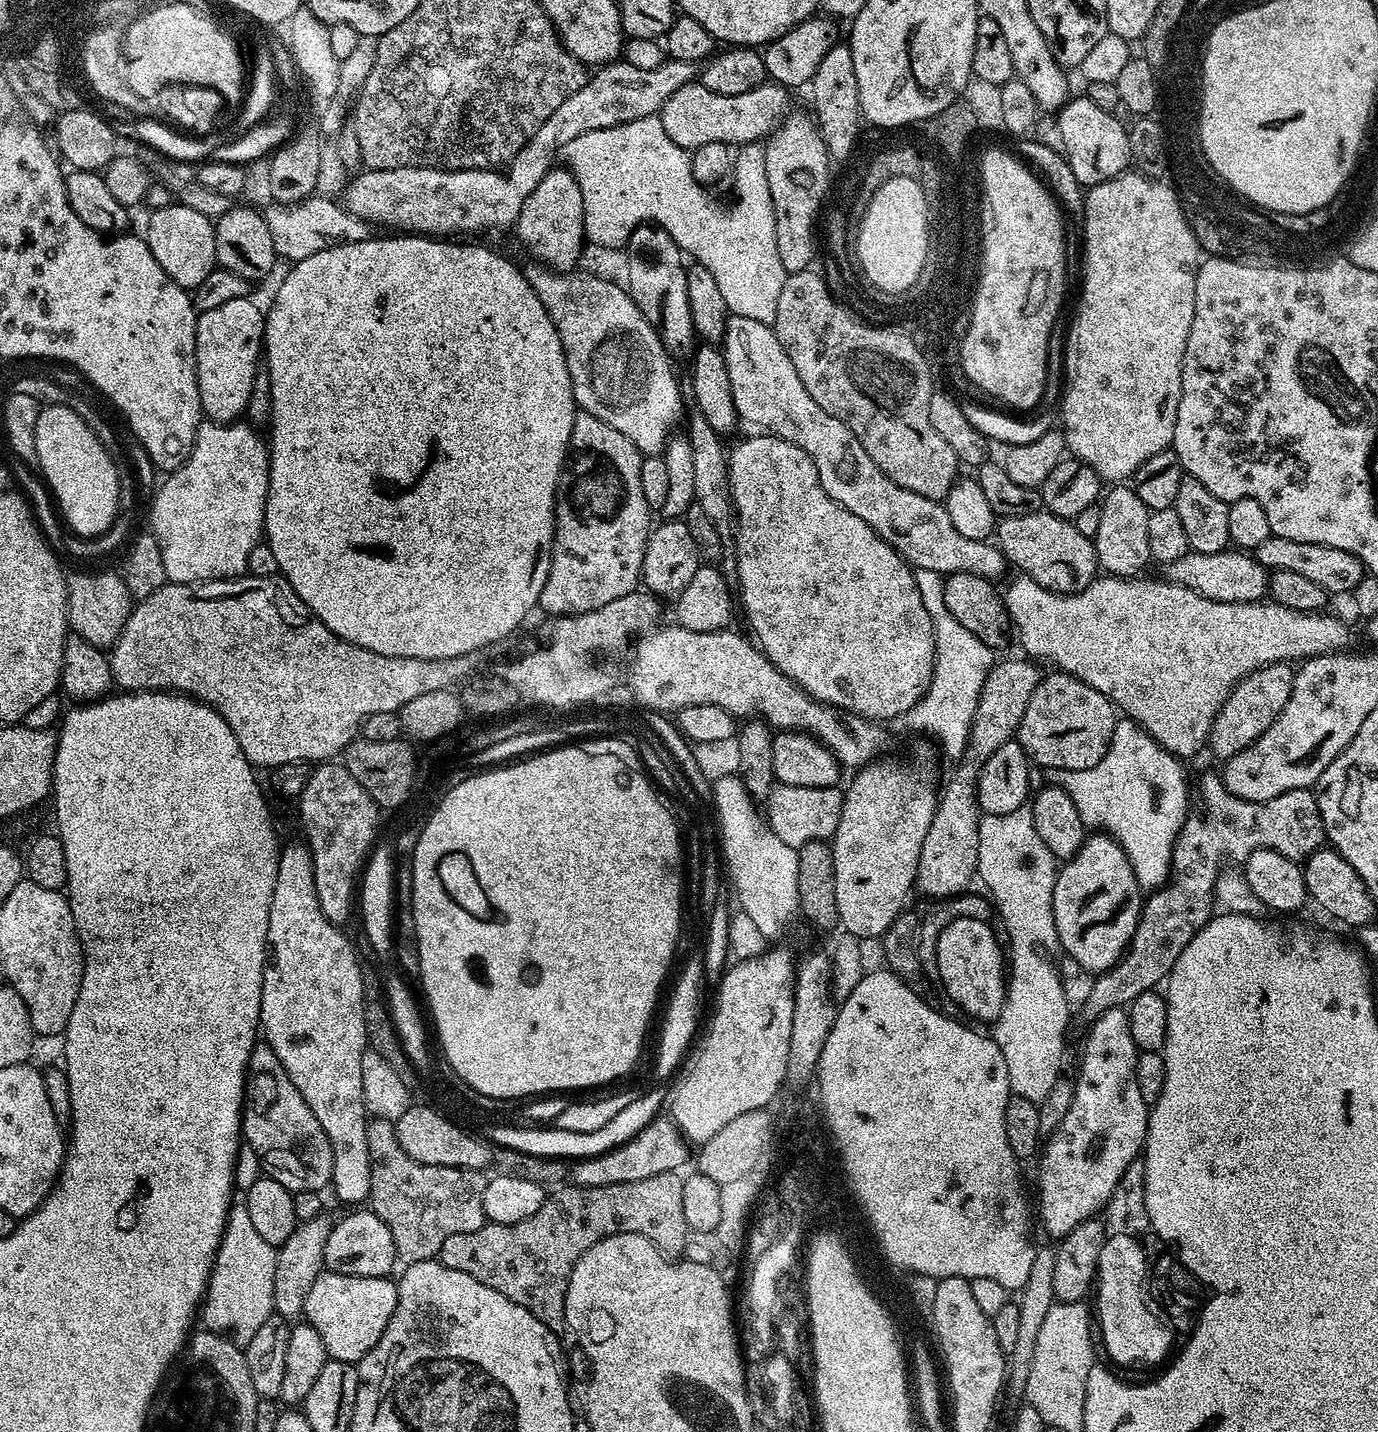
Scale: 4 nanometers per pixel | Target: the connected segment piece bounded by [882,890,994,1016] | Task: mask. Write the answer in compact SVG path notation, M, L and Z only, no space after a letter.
M975 891L962 892L958 896L946 896L943 898L932 898L921 906L917 912L905 910L900 913L899 918L893 922L884 933L884 960L887 971L893 972L926 1006L930 1006L943 1016L952 1016L954 1005L946 993L938 974L938 962L936 961L936 947L942 930L950 922L958 918L970 918L975 916L977 920L987 921L988 915L993 915L994 908L989 897L984 894L975 896Z

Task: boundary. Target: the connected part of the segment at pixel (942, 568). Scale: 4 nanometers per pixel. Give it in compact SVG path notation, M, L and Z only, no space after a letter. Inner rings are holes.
M729 315L722 341L722 351L726 358L726 374L730 374L730 394L734 394L736 415L741 421L749 424L749 429L777 436L802 450L814 462L814 470L818 470L818 478L822 482L822 490L834 498L850 514L858 514L866 526L870 526L896 552L899 552L913 569L921 568L938 572L941 576L953 576L955 572L965 572L981 576L993 582L999 581L1004 571L1009 571L1008 559L995 543L988 540L965 538L958 534L950 523L950 514L946 514L943 503L930 498L922 498L922 494L914 494L914 490L906 490L906 486L898 486L866 454L866 450L858 438L838 418L826 414L814 398L810 398L806 386L802 386L802 378L798 378L798 370L794 370L794 362L790 362L790 354L782 350L782 342L778 342L775 331L762 322L754 322L754 318L742 318Z

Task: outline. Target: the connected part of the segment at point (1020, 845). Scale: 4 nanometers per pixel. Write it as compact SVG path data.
M1031 807L1010 810L1010 814L981 815L978 826L978 862L976 876L984 883L983 891L990 897L995 911L1008 931L1010 948L1010 971L1006 976L1007 988L1000 1017L994 1021L994 1039L1006 1058L1008 1086L1013 1096L1021 1096L1035 1102L1046 1098L1050 1090L1061 1079L1060 1067L1064 1064L1064 1035L1068 1032L1068 1011L1070 1005L1063 993L1057 965L1048 961L1039 952L1040 944L1056 940L1056 927L1052 913L1052 891L1056 881L1058 861L1046 850L1046 842L1038 838L1038 830L1032 825Z

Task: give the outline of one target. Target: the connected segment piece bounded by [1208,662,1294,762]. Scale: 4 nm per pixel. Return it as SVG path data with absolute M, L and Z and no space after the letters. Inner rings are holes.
M1291 663L1268 664L1236 683L1236 689L1228 695L1222 710L1218 710L1212 723L1208 735L1210 752L1212 748L1213 754L1221 756L1221 761L1226 762L1234 754L1246 750L1246 746L1253 744L1272 725L1274 718L1282 714L1290 698L1293 675L1294 668Z

